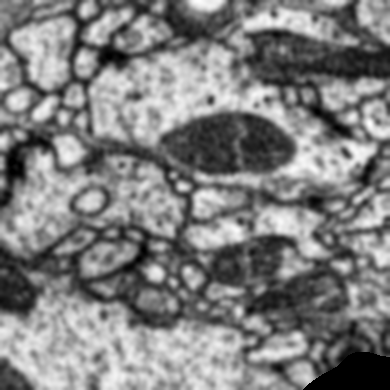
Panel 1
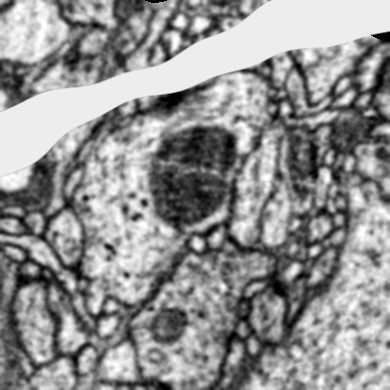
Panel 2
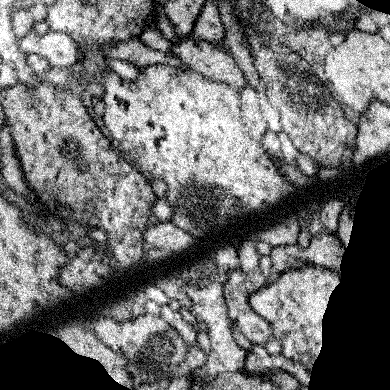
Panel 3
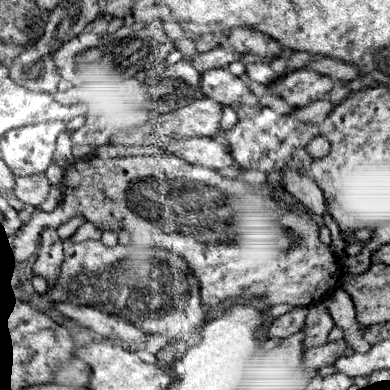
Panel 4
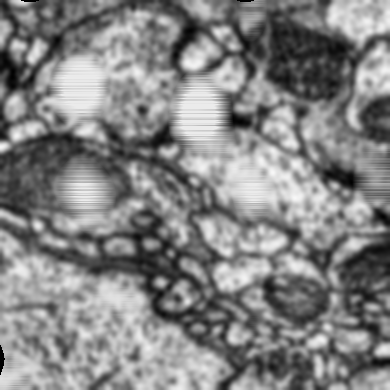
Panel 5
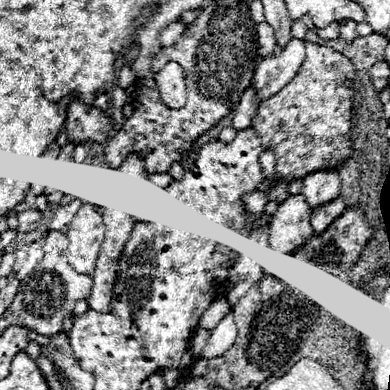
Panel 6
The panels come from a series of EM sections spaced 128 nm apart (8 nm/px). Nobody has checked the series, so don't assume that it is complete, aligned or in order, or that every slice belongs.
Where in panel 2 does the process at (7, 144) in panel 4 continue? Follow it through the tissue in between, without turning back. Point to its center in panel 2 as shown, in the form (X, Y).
(295, 86)

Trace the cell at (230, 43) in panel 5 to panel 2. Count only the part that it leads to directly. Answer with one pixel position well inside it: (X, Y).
(36, 221)

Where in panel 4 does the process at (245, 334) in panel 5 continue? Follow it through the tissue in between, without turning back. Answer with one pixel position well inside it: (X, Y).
(222, 85)

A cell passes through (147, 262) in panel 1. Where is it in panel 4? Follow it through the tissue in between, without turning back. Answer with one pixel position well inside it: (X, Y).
(260, 72)

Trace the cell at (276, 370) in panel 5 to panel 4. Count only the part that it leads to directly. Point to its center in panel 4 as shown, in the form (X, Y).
(120, 5)

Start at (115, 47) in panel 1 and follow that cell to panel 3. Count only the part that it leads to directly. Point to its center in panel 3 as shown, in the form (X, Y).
(197, 55)

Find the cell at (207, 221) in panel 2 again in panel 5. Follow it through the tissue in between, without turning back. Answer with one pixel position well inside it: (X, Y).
(236, 163)

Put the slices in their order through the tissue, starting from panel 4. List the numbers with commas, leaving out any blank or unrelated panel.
4, 1, 2, 3, 6, 5

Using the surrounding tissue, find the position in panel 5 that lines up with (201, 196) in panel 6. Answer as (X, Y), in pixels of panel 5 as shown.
(199, 158)

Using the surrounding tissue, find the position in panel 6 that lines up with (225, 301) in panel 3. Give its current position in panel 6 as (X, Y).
(20, 323)

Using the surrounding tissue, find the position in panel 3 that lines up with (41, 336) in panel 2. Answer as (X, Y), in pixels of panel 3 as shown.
(76, 18)

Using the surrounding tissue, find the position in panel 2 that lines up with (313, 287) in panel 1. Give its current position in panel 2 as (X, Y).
(332, 131)

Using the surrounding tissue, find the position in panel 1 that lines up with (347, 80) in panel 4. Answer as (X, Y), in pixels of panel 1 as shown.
(57, 277)

